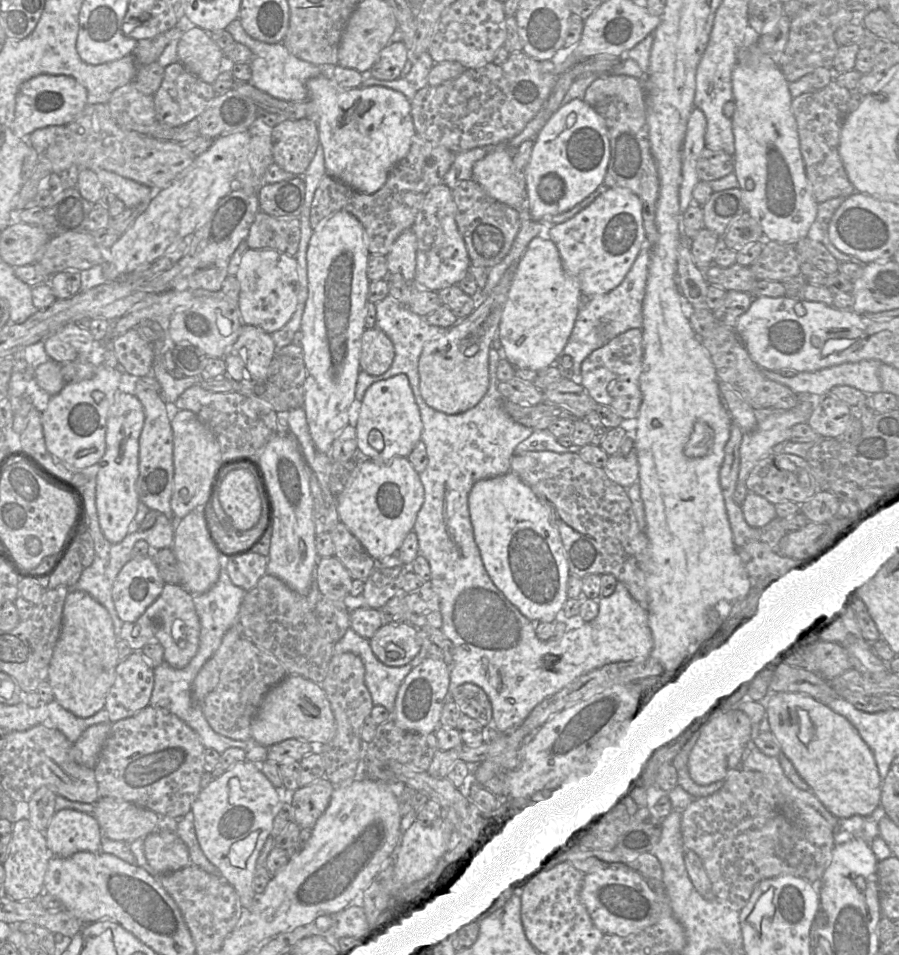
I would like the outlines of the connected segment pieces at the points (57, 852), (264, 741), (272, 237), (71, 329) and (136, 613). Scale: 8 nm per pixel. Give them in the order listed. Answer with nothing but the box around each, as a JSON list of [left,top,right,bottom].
[[44,809,103,858],[251,674,335,751],[246,211,300,256],[44,323,94,362],[112,556,165,622]]

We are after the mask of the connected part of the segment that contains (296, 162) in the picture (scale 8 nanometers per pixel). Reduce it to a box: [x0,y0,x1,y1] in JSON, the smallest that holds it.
[271,119,320,176]

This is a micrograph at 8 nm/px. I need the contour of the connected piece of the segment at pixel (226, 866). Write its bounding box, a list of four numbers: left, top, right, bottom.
[192,761,281,910]

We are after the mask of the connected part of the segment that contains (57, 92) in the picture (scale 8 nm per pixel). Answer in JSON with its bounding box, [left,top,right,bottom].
[12,74,87,138]

